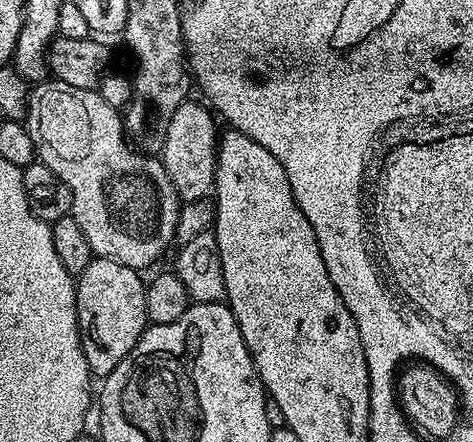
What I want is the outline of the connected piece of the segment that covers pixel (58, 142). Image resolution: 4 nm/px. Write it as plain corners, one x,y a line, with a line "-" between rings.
57,79
39,81
30,90
28,115
24,124
26,130
32,135
32,143
34,144
37,160
42,161
48,167
52,167
52,171
56,171
56,175
60,175
60,179
64,179
64,183
68,183
68,187
72,191
72,216
76,219
76,223
80,223
80,231
84,231
84,236
88,238
88,243
92,247
95,257
112,259
116,263
124,263
124,267
146,271
149,265
156,264
165,255
166,248
169,245
173,246
175,244
174,236
178,226
180,198
172,179
168,175
168,171
162,166
162,162
157,156
151,155
146,151
139,151
131,144
128,140
123,114
119,110
108,107
108,103
104,103
104,99
100,99
100,95
94,89
68,87
68,83

